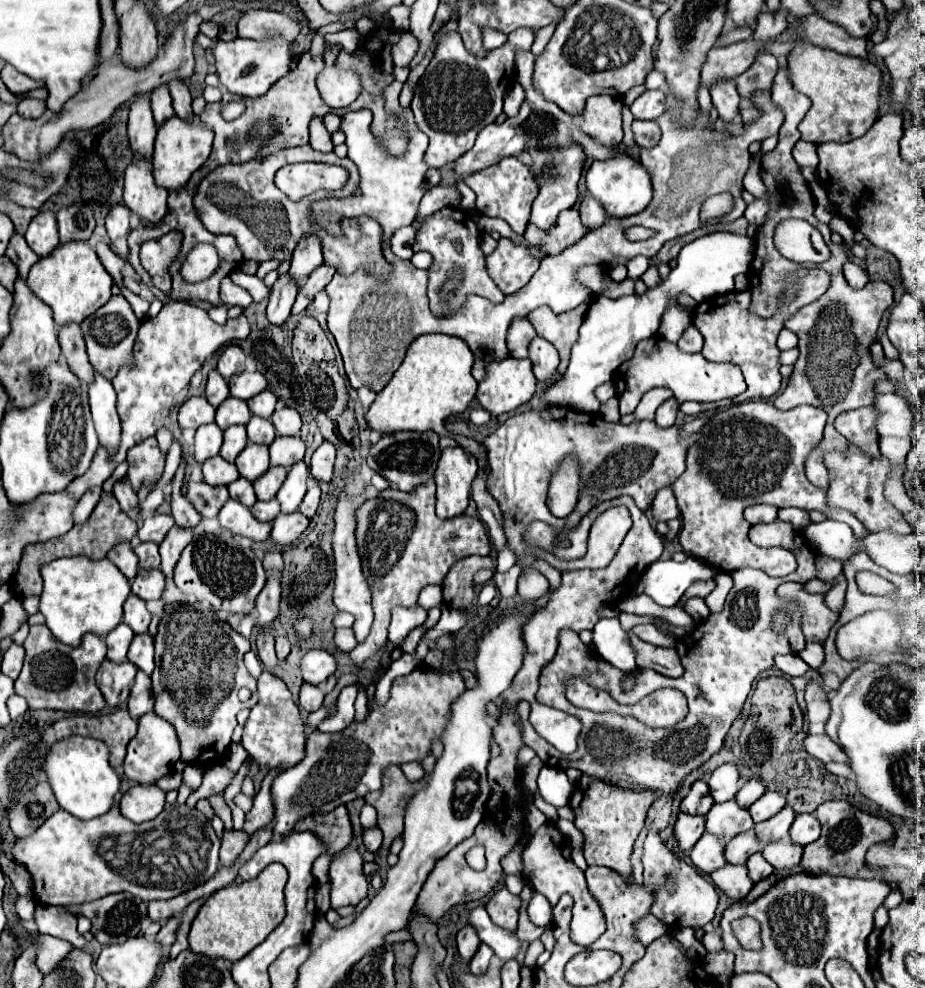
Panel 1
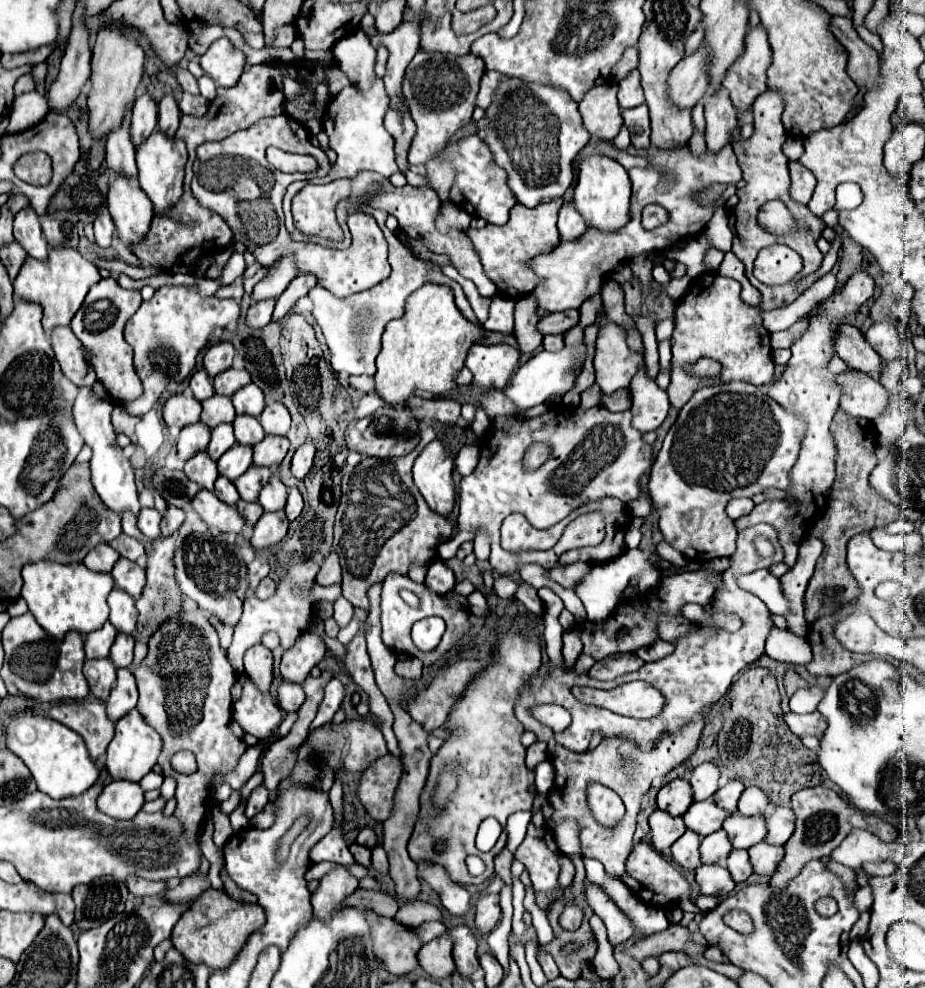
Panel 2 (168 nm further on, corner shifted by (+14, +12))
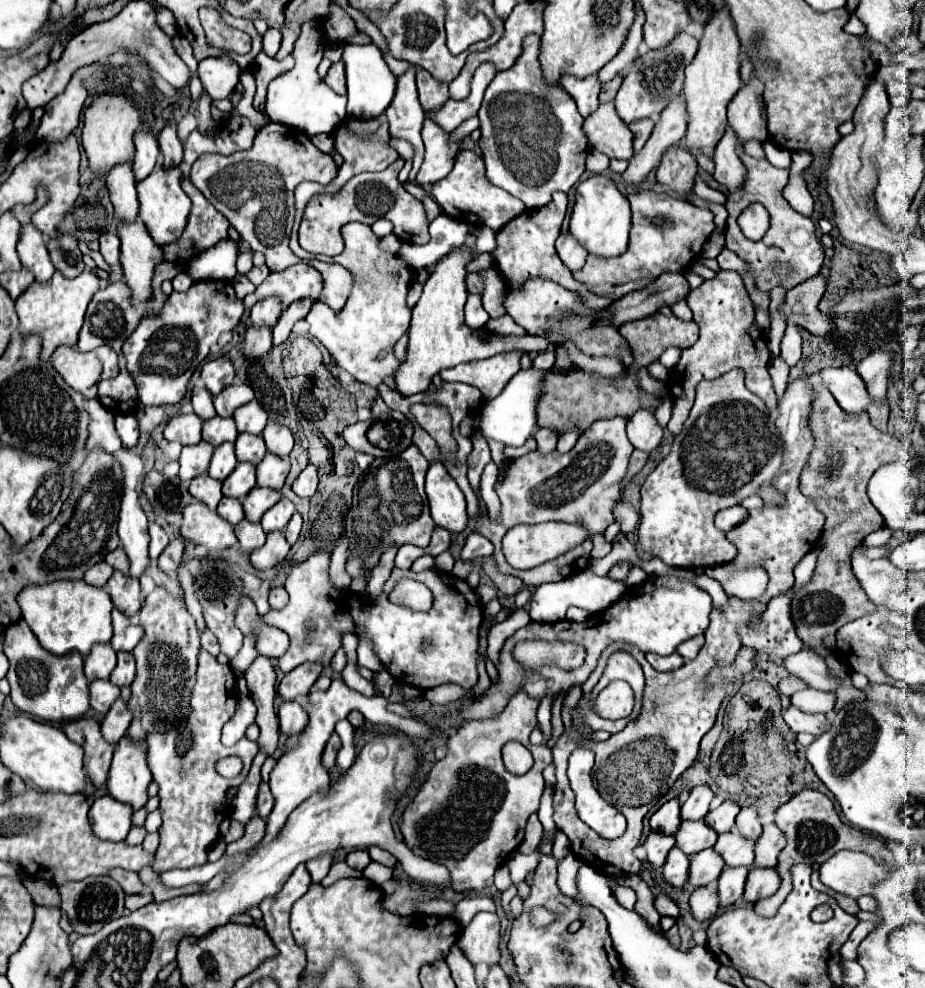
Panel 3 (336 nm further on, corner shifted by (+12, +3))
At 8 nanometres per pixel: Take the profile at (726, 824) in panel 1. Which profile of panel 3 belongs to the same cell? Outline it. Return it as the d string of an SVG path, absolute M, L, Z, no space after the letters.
M684 820L676 832L676 846L692 856L704 848L712 848L716 838L716 830L706 826L704 820Z

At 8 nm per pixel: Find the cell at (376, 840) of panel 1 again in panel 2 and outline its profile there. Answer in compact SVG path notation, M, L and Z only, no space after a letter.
M364 827L360 833L358 833L358 839L356 839L360 845L372 849L374 845L378 845L378 839L376 839L376 833L370 829L370 827Z

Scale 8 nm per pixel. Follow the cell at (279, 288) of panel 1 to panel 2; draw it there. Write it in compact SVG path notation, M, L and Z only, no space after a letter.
M266 299L260 303L254 303L248 313L246 313L246 325L254 327L254 329L262 329L270 323L272 319L272 311L274 311L274 303L276 299Z

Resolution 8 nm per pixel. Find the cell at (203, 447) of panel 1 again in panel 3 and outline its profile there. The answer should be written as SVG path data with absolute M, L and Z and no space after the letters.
M204 440L194 446L184 446L182 454L180 454L180 474L178 476L184 482L188 482L188 480L204 474L208 470L212 452L214 452L214 446Z

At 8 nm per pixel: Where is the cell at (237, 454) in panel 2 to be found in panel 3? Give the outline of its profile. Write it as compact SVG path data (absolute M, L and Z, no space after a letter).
M238 462L234 472L222 482L222 494L232 498L244 498L256 486L256 466Z

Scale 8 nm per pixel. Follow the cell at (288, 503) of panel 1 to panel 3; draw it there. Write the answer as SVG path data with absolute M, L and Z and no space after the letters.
M280 498L260 520L264 532L272 532L272 530L284 530L288 520L294 514L294 504L288 498Z

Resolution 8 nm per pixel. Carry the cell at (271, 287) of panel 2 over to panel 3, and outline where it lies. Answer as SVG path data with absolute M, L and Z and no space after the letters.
M268 296L264 300L258 300L256 306L252 306L250 318L254 324L266 324L266 326L274 326L278 322L282 314L282 306L280 306L280 298L278 296Z

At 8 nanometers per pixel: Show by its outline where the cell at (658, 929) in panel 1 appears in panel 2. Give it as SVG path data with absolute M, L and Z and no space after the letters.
M596 885L586 887L586 903L592 907L592 911L604 921L608 929L608 941L616 947L632 937L632 925L630 919L606 897L602 889Z

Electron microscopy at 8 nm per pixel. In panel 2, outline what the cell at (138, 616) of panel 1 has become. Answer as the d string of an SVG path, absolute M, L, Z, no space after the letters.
M112 589L108 595L108 607L110 607L110 623L118 633L134 633L136 631L136 619L138 611L134 607L134 599L120 589Z

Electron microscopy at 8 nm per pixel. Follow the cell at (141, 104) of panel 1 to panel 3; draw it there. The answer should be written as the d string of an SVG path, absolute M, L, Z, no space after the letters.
M120 162L110 170L106 176L106 188L114 204L114 220L132 222L138 216L138 196L132 162Z

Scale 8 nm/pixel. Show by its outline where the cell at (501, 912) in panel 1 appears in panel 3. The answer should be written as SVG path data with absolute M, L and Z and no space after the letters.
M480 912L474 920L462 930L458 940L462 952L472 964L484 962L488 966L498 964L500 952L500 918L492 912Z

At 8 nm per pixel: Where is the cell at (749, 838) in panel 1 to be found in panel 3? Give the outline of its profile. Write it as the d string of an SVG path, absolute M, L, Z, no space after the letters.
M706 848L690 858L690 880L688 880L688 890L694 890L698 886L706 886L714 880L718 880L720 872L724 868L722 856L714 848Z

